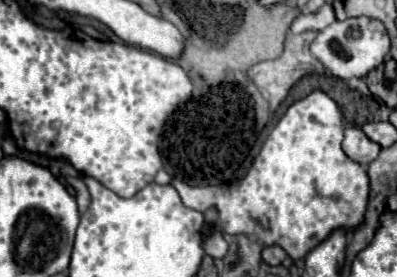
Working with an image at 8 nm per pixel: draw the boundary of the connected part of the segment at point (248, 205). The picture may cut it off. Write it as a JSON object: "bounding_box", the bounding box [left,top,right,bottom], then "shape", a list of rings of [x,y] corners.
{"bounding_box":[172,90,370,260],"shape":[[[314,90],[306,98],[294,102],[280,118],[260,154],[254,158],[250,170],[238,184],[222,186],[190,186],[182,180],[172,180],[182,202],[198,212],[214,206],[218,210],[218,224],[228,234],[256,234],[264,246],[280,246],[292,260],[302,260],[314,246],[326,240],[334,230],[354,232],[364,224],[364,214],[370,200],[370,178],[366,170],[352,162],[340,148],[344,140],[344,122],[340,108],[324,92]]]}

